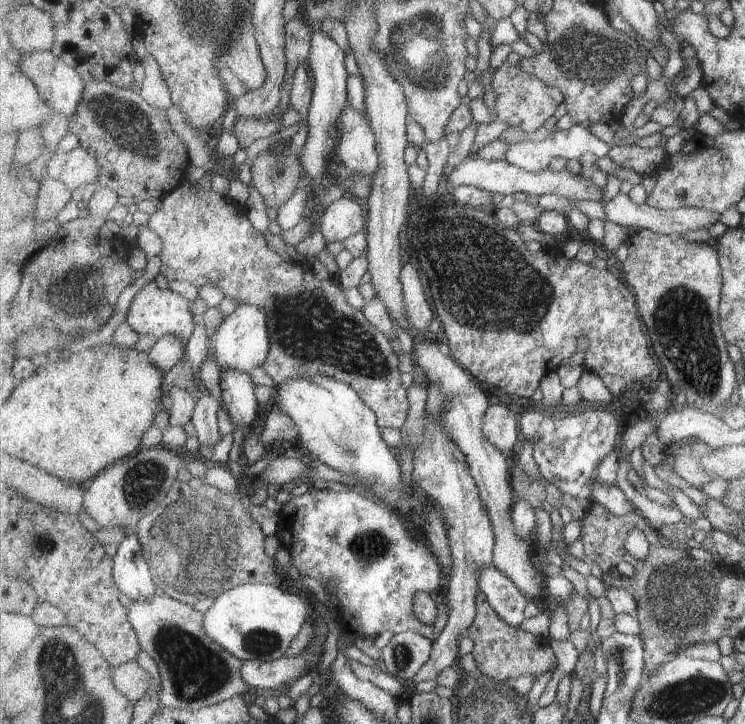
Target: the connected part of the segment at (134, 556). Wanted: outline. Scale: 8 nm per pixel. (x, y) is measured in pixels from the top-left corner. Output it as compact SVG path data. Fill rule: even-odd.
M132 533L118 545L114 560L114 580L119 591L131 600L147 600L156 596L153 572L143 556L143 546Z

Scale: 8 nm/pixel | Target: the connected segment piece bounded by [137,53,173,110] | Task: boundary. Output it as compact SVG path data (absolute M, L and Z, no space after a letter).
M149 53L140 64L144 69L144 80L137 90L147 102L157 108L168 110L172 105L172 97L166 81L162 78L160 67L155 58Z

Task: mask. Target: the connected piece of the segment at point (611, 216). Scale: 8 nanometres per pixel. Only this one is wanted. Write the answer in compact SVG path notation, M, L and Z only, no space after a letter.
M618 193L614 198L605 204L604 212L606 221L621 224L625 228L649 229L652 232L671 235L685 235L687 232L694 232L702 229L709 229L715 226L721 218L719 212L711 212L703 208L681 208L680 210L663 211L653 208L649 204L636 204L628 194Z

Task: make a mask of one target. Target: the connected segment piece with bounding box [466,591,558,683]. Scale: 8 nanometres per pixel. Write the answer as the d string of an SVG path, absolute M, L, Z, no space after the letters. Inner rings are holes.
M482 591L477 596L477 609L475 622L466 634L474 643L471 654L476 665L486 676L493 680L513 683L519 679L519 676L531 674L539 678L541 674L557 668L558 661L555 652L551 649L550 638L534 636L523 628L511 626L505 622L489 604L487 596Z

